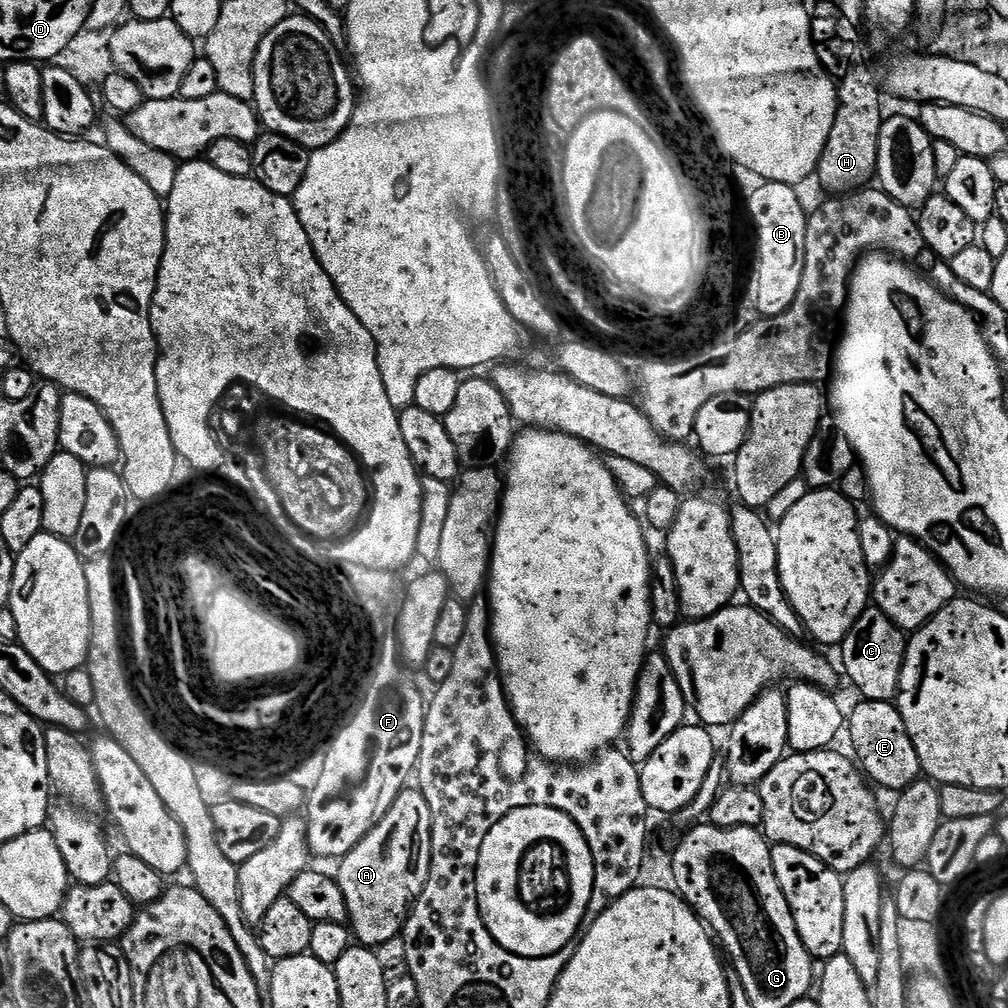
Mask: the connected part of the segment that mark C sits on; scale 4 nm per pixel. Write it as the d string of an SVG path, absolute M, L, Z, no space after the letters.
M875 606L867 608L854 622L850 634L846 634L838 652L844 659L844 672L848 680L866 700L895 701L900 690L900 671L904 665L904 652L908 640L900 627L888 615Z

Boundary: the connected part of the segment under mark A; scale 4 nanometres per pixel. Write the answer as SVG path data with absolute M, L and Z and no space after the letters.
M405 787L392 799L392 805L386 809L369 832L362 837L349 853L339 861L340 876L338 883L348 907L350 932L361 945L377 946L388 944L401 935L404 921L416 903L420 892L426 886L430 866L432 865L432 815L426 798L415 787Z

